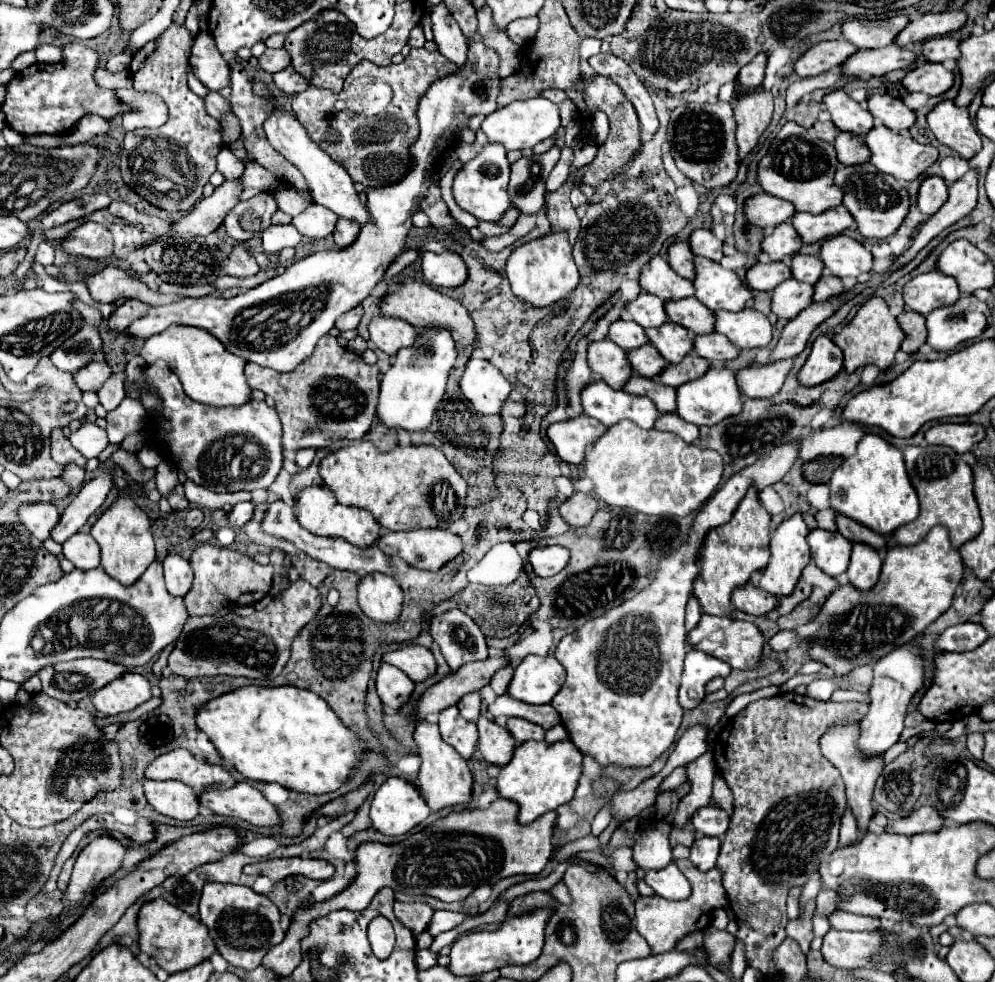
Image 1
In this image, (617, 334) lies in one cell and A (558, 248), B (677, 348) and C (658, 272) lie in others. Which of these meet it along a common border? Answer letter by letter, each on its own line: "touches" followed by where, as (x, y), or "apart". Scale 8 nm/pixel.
A: apart
B: touches (646, 335)
C: apart

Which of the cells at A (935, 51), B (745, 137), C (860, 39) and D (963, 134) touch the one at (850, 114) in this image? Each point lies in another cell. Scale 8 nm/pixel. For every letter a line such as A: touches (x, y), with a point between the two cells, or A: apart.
A: apart
B: apart
C: apart
D: apart

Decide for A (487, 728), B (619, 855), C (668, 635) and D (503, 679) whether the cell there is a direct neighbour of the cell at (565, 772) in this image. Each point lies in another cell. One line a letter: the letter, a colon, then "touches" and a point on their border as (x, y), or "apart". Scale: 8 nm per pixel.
A: touches (509, 759)
B: apart
C: touches (576, 746)
D: apart

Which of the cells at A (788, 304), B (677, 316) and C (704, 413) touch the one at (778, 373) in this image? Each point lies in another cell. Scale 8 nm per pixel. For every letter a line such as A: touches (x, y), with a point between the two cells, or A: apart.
A: apart
B: apart
C: touches (738, 385)

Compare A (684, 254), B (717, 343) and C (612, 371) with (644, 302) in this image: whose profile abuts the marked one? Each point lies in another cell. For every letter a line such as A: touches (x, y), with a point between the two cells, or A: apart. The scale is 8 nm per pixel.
A: apart
B: apart
C: apart

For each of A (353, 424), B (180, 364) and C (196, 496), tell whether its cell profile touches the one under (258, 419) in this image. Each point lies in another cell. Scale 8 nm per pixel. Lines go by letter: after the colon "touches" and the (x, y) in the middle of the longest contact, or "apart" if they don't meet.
A: touches (281, 428)
B: touches (187, 394)
C: touches (215, 491)

